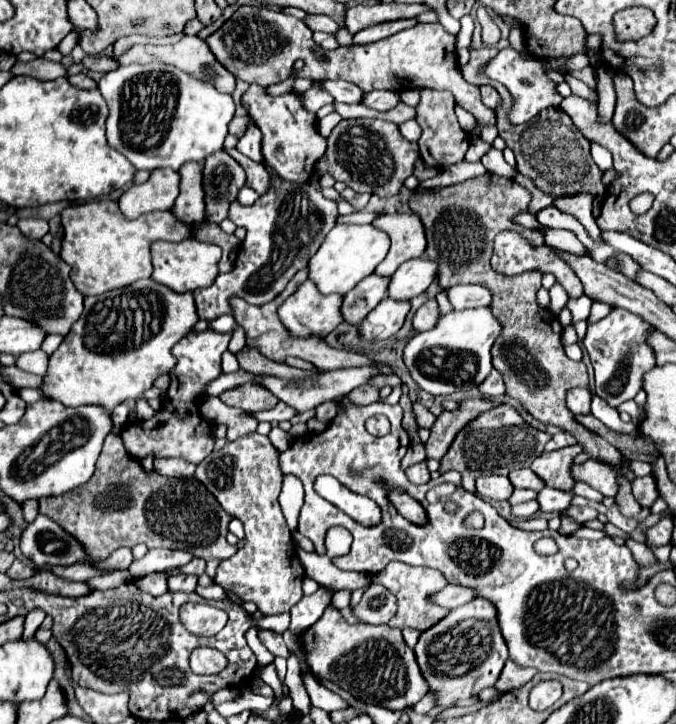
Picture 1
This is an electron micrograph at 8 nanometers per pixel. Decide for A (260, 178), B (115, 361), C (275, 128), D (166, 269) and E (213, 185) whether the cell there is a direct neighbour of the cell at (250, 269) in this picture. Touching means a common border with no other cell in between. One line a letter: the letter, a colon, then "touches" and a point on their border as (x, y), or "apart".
A: touches (268, 180)
B: touches (195, 305)
C: touches (283, 177)
D: touches (207, 286)
E: touches (228, 207)

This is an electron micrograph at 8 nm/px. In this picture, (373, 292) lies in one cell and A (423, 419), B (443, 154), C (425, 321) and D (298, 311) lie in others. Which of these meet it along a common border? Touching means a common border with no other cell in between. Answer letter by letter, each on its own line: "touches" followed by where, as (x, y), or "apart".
A: apart
B: apart
C: apart
D: touches (341, 309)

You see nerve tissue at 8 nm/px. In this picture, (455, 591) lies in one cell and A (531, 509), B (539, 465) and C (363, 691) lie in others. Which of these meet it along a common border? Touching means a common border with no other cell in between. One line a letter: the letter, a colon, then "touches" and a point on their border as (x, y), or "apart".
A: apart
B: apart
C: apart

